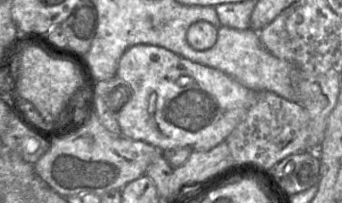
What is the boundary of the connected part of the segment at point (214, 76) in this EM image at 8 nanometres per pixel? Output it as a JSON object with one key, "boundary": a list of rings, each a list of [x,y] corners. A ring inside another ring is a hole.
{"boundary":[[[137,44],[129,47],[119,60],[116,77],[129,88],[129,100],[116,114],[121,134],[129,139],[146,142],[161,151],[189,148],[207,151],[221,142],[256,103],[256,93],[224,72],[192,62],[163,47]]]}

